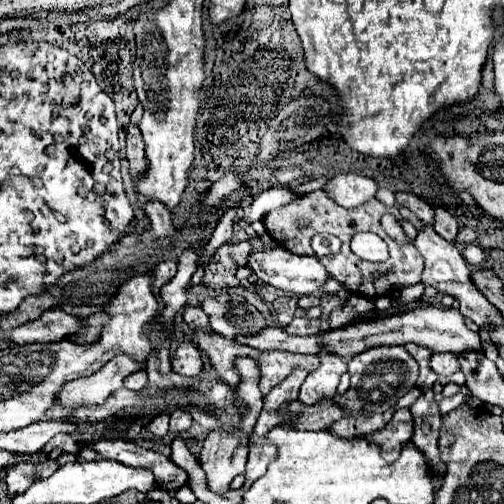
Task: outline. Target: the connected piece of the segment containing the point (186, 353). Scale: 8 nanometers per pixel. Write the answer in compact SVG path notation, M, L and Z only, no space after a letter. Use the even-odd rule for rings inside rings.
M182 343L178 349L174 349L174 353L172 353L172 369L174 369L174 373L186 375L186 377L198 377L202 367L204 367L202 355L194 345Z

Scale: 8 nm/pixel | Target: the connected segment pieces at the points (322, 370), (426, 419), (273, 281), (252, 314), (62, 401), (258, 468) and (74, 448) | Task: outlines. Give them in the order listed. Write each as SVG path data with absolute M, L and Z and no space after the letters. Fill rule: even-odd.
M320 353L318 357L322 357L322 365L310 373L300 387L300 401L306 405L314 405L324 397L332 399L342 373L346 373L346 363L338 355Z
M414 343L406 345L408 353L418 361L420 365L420 377L418 377L418 389L422 391L422 395L418 397L418 401L410 407L412 419L414 419L414 443L422 449L422 453L426 453L426 457L430 457L430 465L434 465L434 469L438 469L438 473L444 473L446 467L440 461L440 453L438 453L438 425L442 423L438 405L434 401L434 383L436 383L436 373L432 373L430 369L430 355L432 351Z
M276 245L266 251L250 253L248 255L248 267L262 279L264 283L282 289L292 295L320 295L324 283L326 283L326 269L322 269L318 257L298 257L290 253L288 249L282 249L282 245Z
M220 291L216 297L206 299L202 309L210 315L212 327L224 333L226 339L234 339L236 331L238 335L256 335L268 327L260 311L248 305L240 293Z
M118 353L118 357L112 357L98 373L66 383L56 395L56 405L60 407L102 405L102 401L106 401L106 397L120 389L122 381L134 371L138 371L138 363Z
M251 435L251 443L249 443L248 465L246 465L246 483L242 485L240 493L248 491L248 487L266 473L268 465L276 459L277 448L269 443L263 437L254 437Z
M58 433L56 437L52 437L52 439L44 445L44 451L46 451L46 453L50 453L50 451L54 451L54 449L60 449L60 451L72 453L72 455L78 455L78 453L80 453L80 447L78 447L78 445L72 441L72 437L66 435L66 433Z

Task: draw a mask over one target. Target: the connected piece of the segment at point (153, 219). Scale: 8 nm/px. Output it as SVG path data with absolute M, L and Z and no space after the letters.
M158 199L146 201L144 211L146 211L146 215L148 215L150 223L152 223L152 231L154 231L156 235L172 235L172 233L174 233L170 209L164 207L162 201L158 201Z

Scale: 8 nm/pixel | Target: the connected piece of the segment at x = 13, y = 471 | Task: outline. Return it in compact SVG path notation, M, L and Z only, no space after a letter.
M14 455L12 461L6 467L6 485L8 485L8 497L12 497L14 493L22 493L28 489L28 485L32 483L34 475L52 475L54 469L58 469L58 465L50 460L44 463L32 463L28 459L24 459L24 455Z

